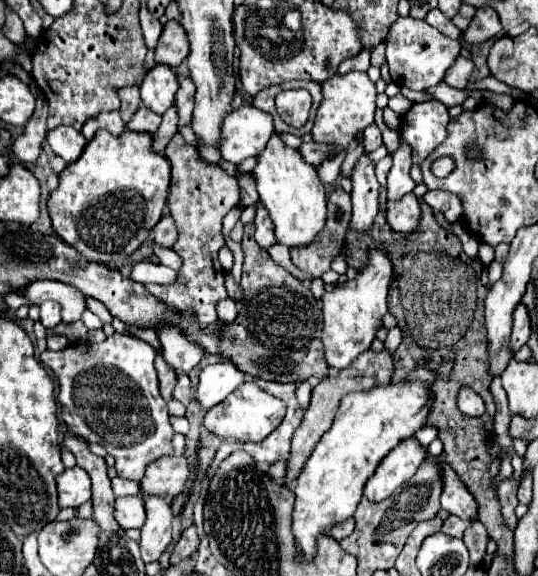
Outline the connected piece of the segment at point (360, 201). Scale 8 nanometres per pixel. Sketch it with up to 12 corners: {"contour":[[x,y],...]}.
{"contour":[[362,156],[352,172],[350,230],[366,234],[378,214],[374,164]]}

